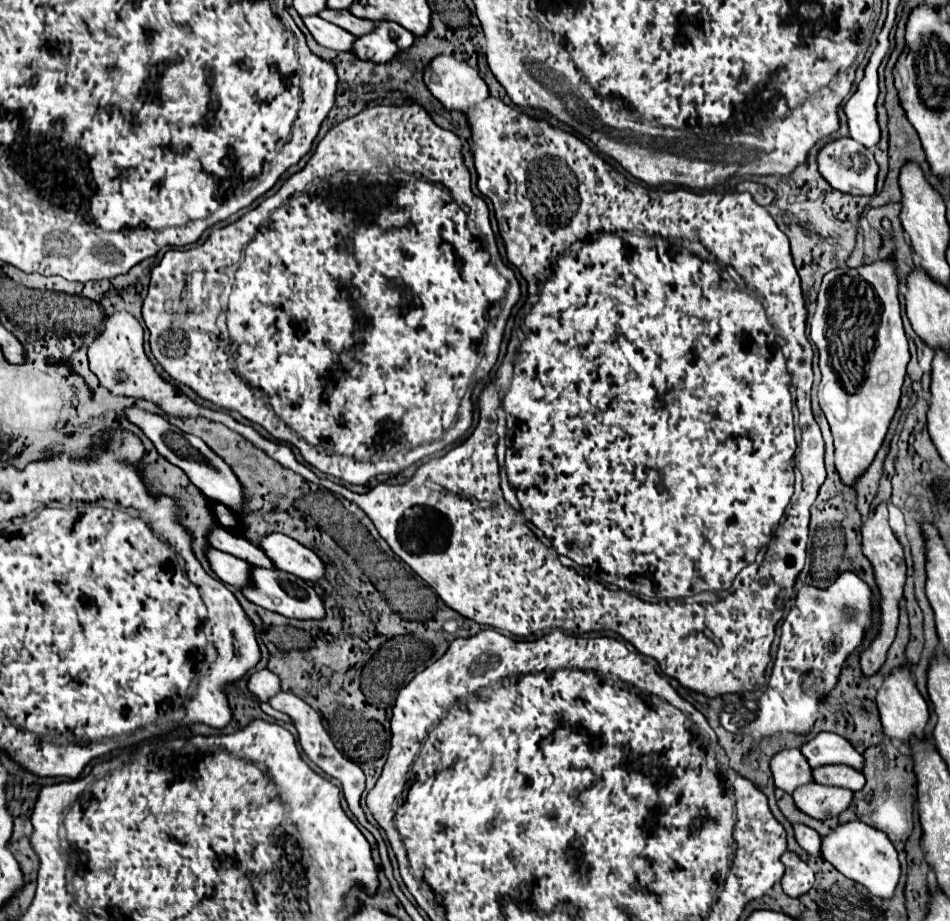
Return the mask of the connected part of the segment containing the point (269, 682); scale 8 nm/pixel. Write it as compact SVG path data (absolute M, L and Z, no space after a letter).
M262 669L262 671L256 671L250 675L248 689L260 701L268 701L276 691L280 691L280 679L270 669Z

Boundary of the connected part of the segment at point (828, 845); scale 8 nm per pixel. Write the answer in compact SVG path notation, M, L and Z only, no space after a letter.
M860 819L840 823L826 837L822 837L820 857L830 865L834 865L834 869L846 875L848 879L870 889L870 893L876 897L892 897L900 879L900 863L894 845L882 831L870 827Z

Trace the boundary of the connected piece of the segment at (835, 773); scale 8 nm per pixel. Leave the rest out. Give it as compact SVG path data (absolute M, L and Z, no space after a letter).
M822 765L820 769L812 769L812 777L820 785L846 787L850 791L858 791L866 783L864 775L848 765Z

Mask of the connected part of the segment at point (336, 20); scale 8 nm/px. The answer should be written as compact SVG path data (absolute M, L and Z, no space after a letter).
M322 9L318 15L320 15L322 19L326 19L326 21L330 21L330 23L334 23L334 25L342 27L344 31L348 31L348 33L356 35L356 37L360 37L360 35L364 35L364 33L370 33L370 31L374 29L374 23L372 23L372 21L352 17L352 13L344 11L344 9L342 9L342 11Z

